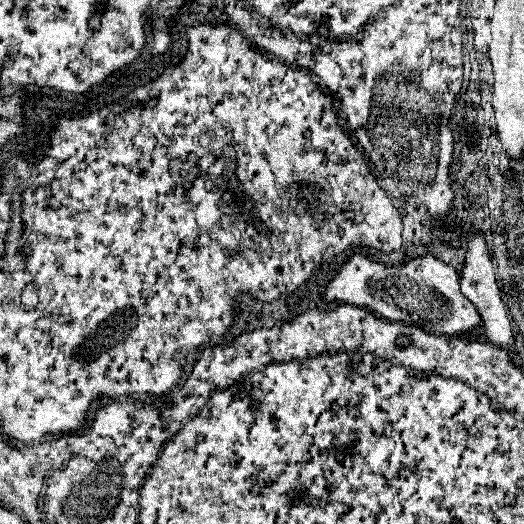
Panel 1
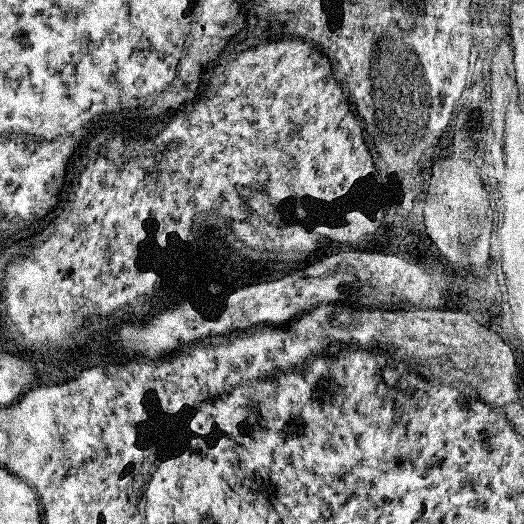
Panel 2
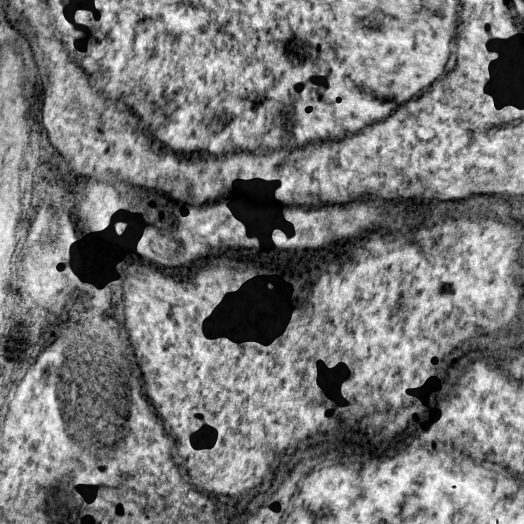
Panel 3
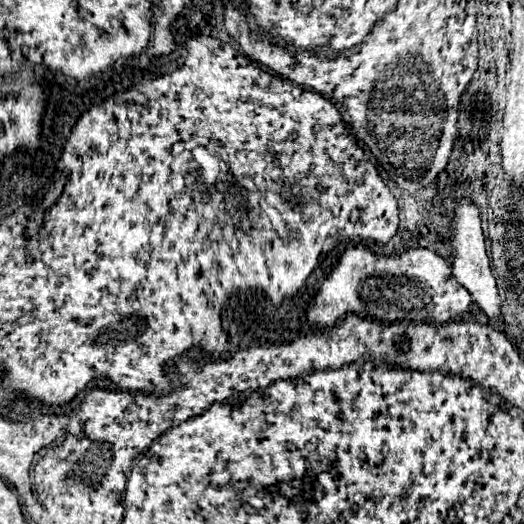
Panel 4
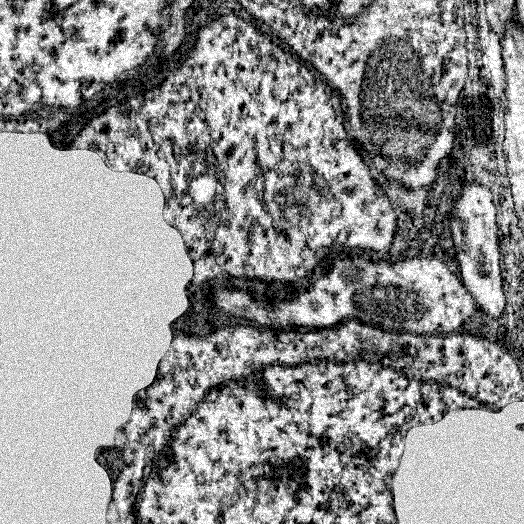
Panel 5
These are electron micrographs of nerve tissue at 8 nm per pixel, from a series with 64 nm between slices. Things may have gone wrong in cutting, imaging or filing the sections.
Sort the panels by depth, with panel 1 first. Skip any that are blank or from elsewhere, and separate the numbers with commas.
1, 4, 5, 3, 2

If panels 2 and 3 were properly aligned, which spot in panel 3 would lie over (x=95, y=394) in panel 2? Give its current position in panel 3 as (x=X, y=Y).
(x=457, y=178)

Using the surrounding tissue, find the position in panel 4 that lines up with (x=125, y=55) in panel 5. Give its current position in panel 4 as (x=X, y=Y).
(x=124, y=49)

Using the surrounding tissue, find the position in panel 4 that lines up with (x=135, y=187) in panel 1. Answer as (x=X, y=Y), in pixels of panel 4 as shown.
(x=138, y=179)

